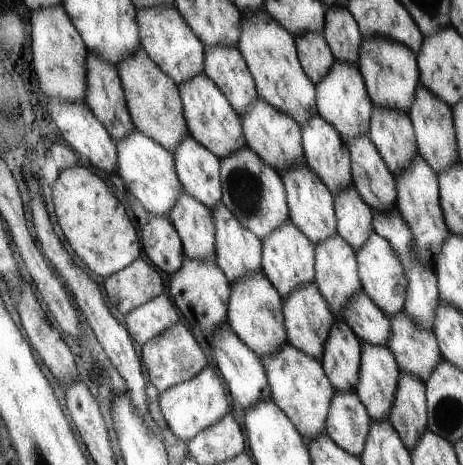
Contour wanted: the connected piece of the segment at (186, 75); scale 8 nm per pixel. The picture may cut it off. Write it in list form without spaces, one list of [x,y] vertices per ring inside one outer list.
[[[175,6],[137,8],[137,12],[143,49],[165,73],[168,73],[168,76],[172,77],[172,80],[175,80],[177,85],[205,73],[206,46]]]

